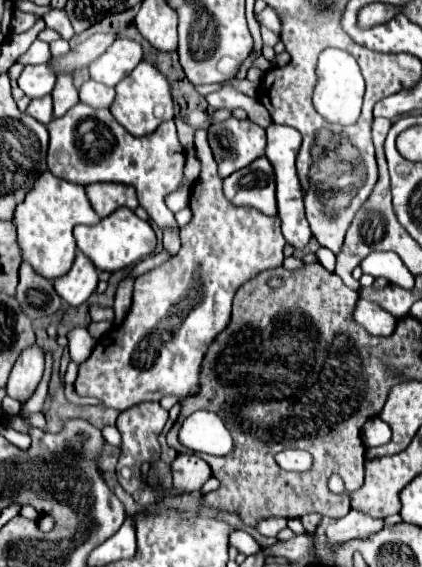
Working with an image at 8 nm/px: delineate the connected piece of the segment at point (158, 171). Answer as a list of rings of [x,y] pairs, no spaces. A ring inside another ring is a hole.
[[[86,103],[74,105],[64,117],[52,119],[48,125],[48,169],[56,177],[90,185],[96,181],[116,181],[136,189],[140,205],[148,211],[150,219],[162,229],[178,231],[174,213],[166,207],[164,199],[184,183],[186,153],[178,141],[174,121],[164,121],[154,133],[134,137],[110,113],[110,109],[94,109]]]

